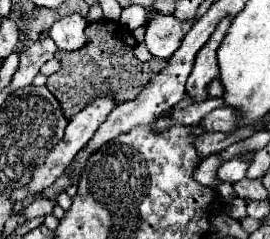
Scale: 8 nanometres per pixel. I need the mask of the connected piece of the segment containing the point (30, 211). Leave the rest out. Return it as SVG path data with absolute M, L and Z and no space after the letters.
M38 198L38 200L34 200L32 204L28 204L28 206L20 212L20 216L22 216L24 220L32 220L32 218L38 218L38 216L46 216L46 214L52 212L54 206L56 206L54 200Z

